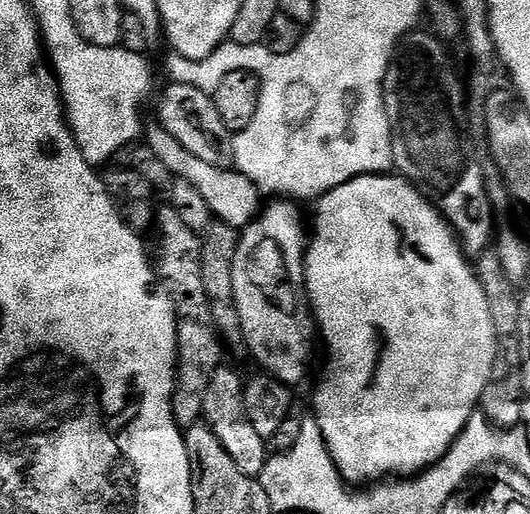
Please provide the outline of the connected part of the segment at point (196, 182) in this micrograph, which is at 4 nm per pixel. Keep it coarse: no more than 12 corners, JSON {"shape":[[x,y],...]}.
{"shape":[[161,125],[144,142],[175,177],[188,181],[215,220],[244,229],[264,203],[237,169],[188,153]]}

